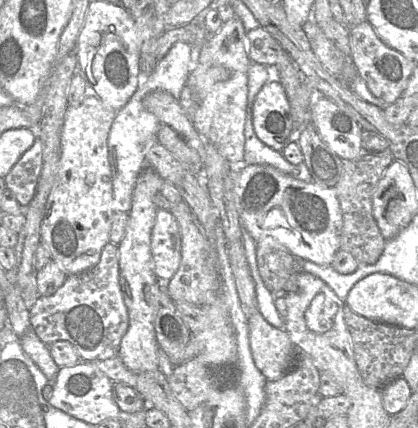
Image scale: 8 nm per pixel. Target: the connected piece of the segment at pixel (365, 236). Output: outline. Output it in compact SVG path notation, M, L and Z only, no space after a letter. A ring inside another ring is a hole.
M389 149L379 153L363 152L357 159L344 160L344 171L334 186L343 221L339 249L351 253L358 266L376 263L383 253L386 240L372 213L372 196L379 180L394 160Z

